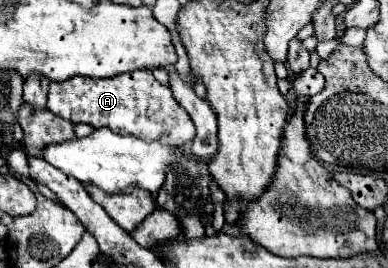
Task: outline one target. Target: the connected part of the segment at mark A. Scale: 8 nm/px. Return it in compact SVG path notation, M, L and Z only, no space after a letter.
M127 72L113 78L73 76L63 82L51 82L47 108L71 122L85 122L93 128L111 128L121 136L135 136L145 142L161 142L167 146L189 144L195 138L195 126L189 114L177 104L171 90L159 84L151 72Z

